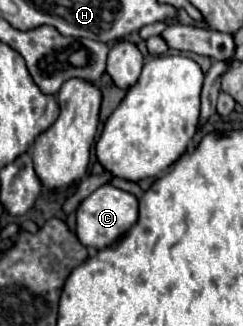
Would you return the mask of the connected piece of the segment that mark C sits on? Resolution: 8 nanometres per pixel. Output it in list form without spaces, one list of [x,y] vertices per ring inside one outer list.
[[[103,185],[81,201],[77,209],[77,237],[83,245],[105,249],[137,223],[137,197],[113,185]]]

